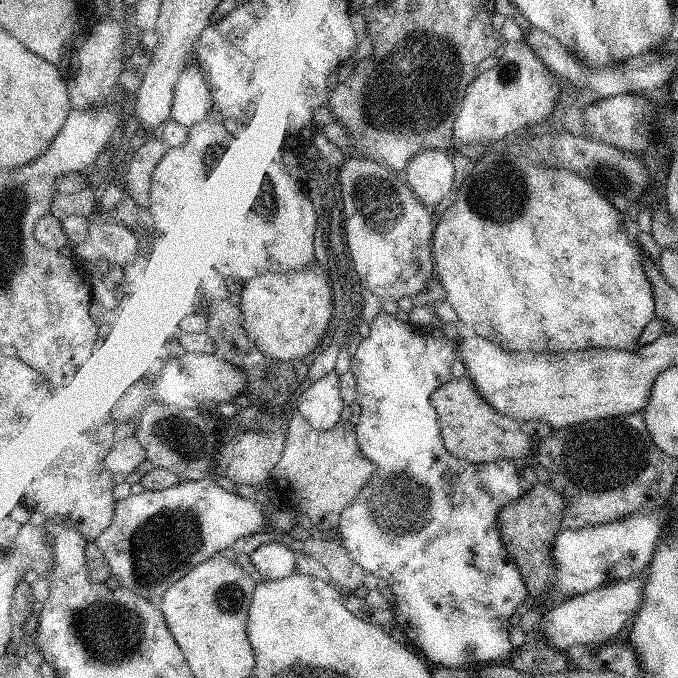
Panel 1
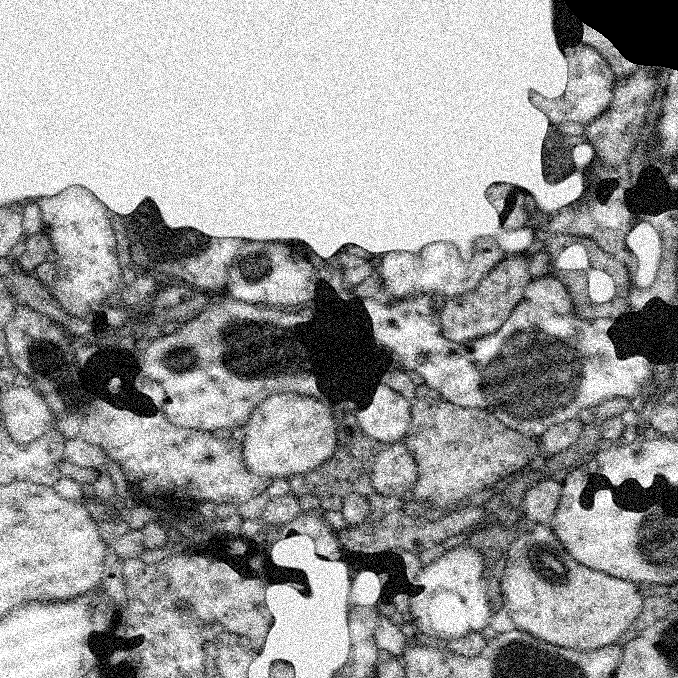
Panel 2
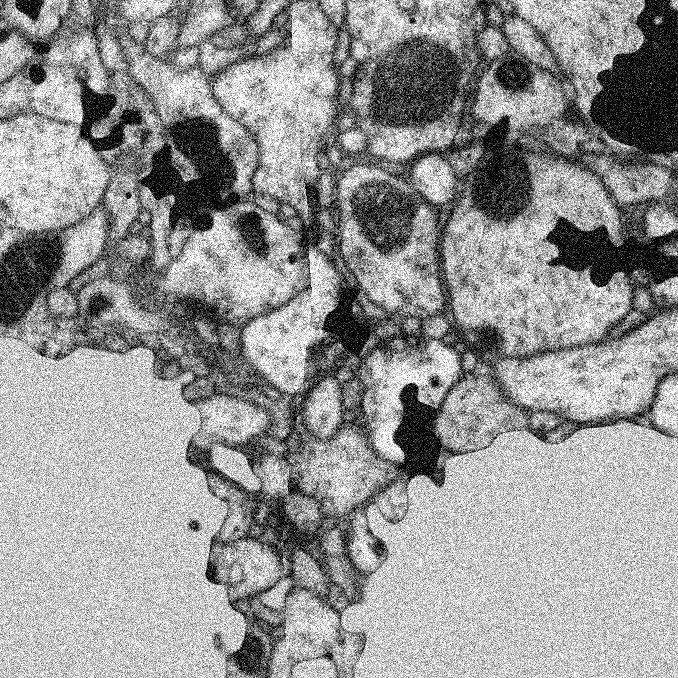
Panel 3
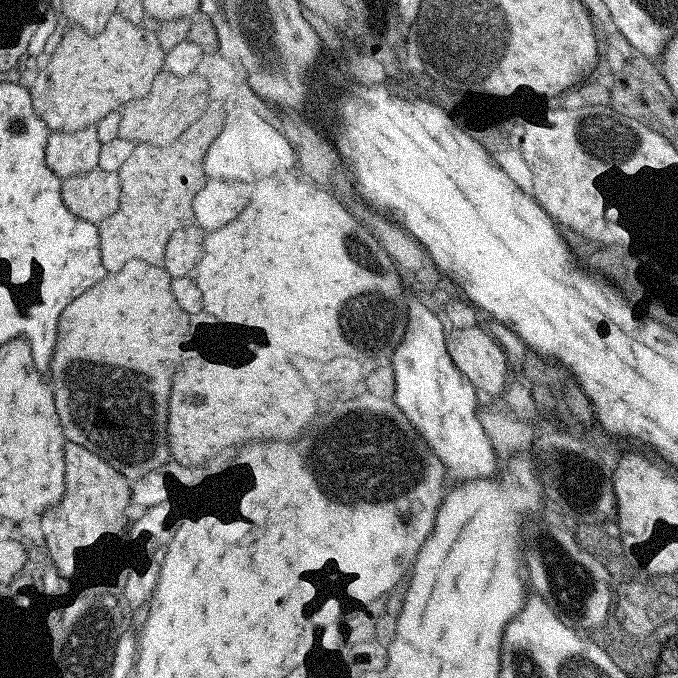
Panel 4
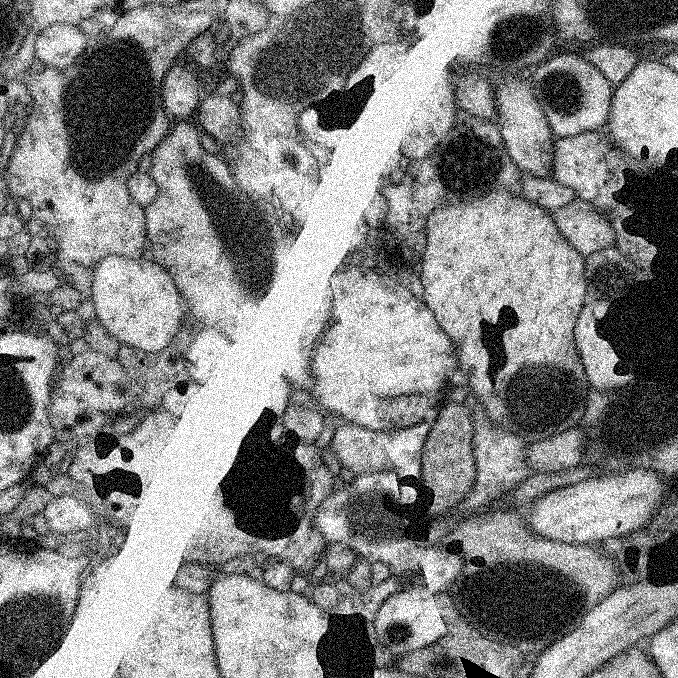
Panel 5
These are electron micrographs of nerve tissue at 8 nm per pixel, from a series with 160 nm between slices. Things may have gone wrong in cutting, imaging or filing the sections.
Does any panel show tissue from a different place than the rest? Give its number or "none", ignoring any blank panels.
4

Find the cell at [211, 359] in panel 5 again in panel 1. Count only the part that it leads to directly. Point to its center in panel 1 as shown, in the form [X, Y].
[323, 404]

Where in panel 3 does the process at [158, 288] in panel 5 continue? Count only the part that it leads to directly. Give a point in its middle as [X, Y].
[297, 349]

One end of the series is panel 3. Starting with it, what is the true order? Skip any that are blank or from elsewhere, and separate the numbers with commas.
3, 1, 2, 5

